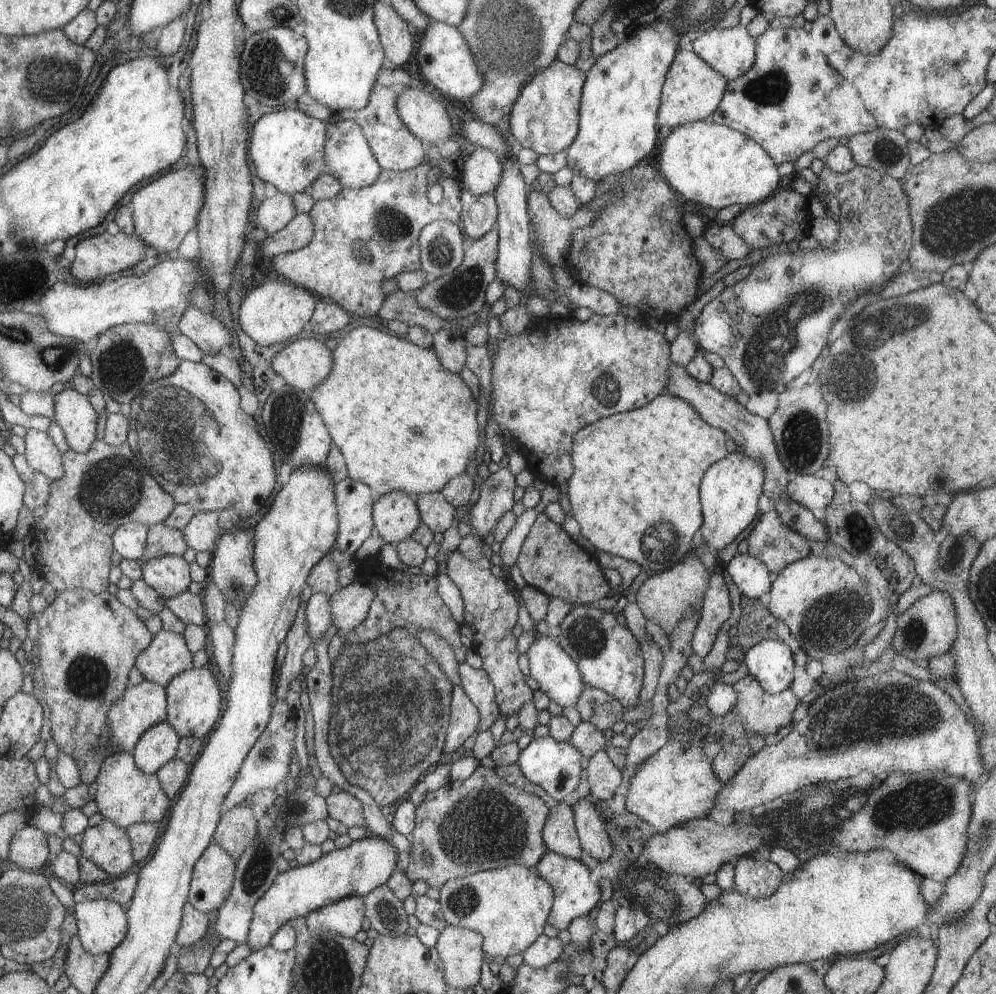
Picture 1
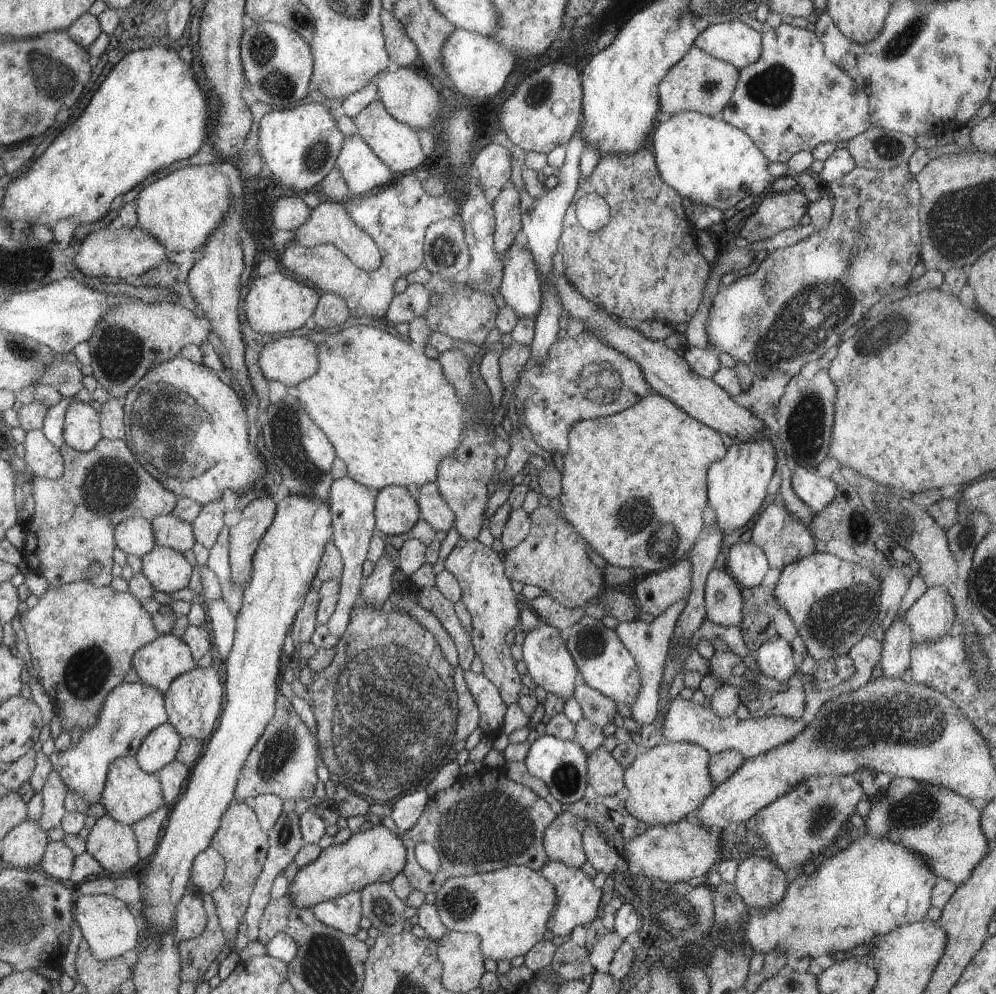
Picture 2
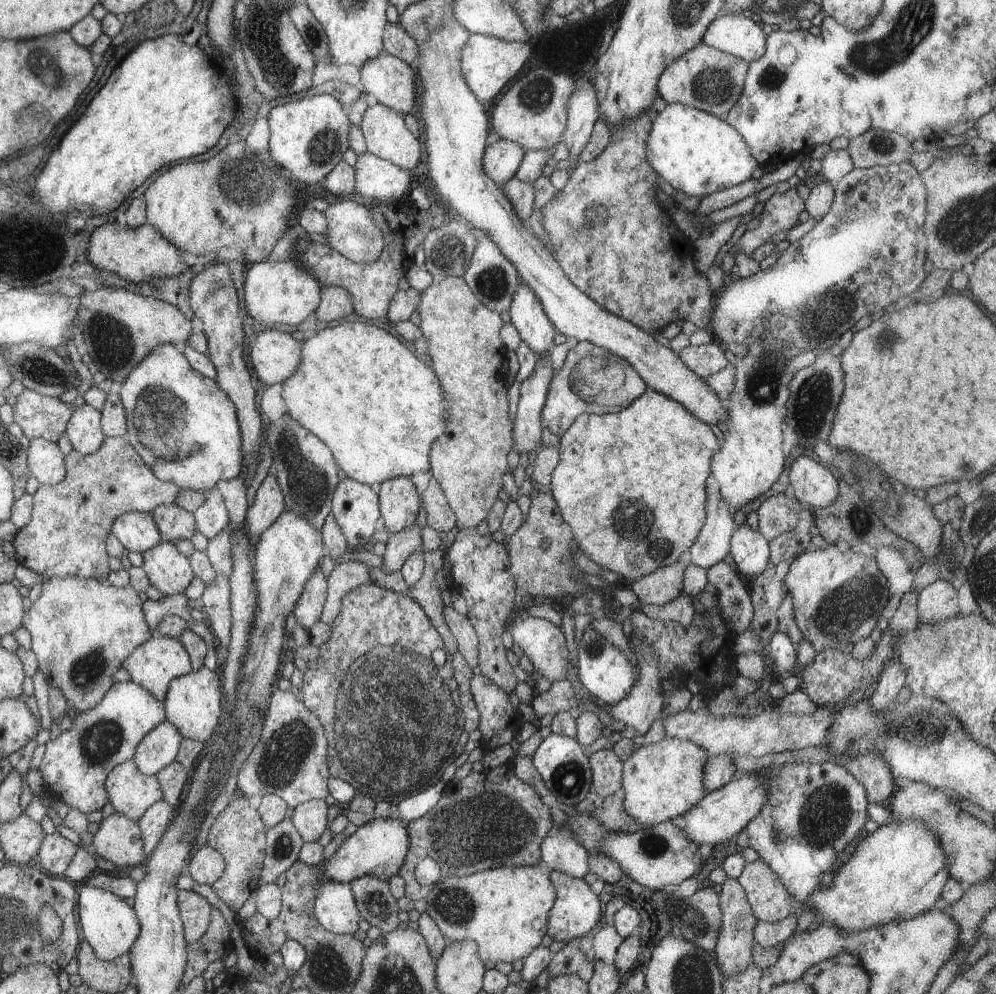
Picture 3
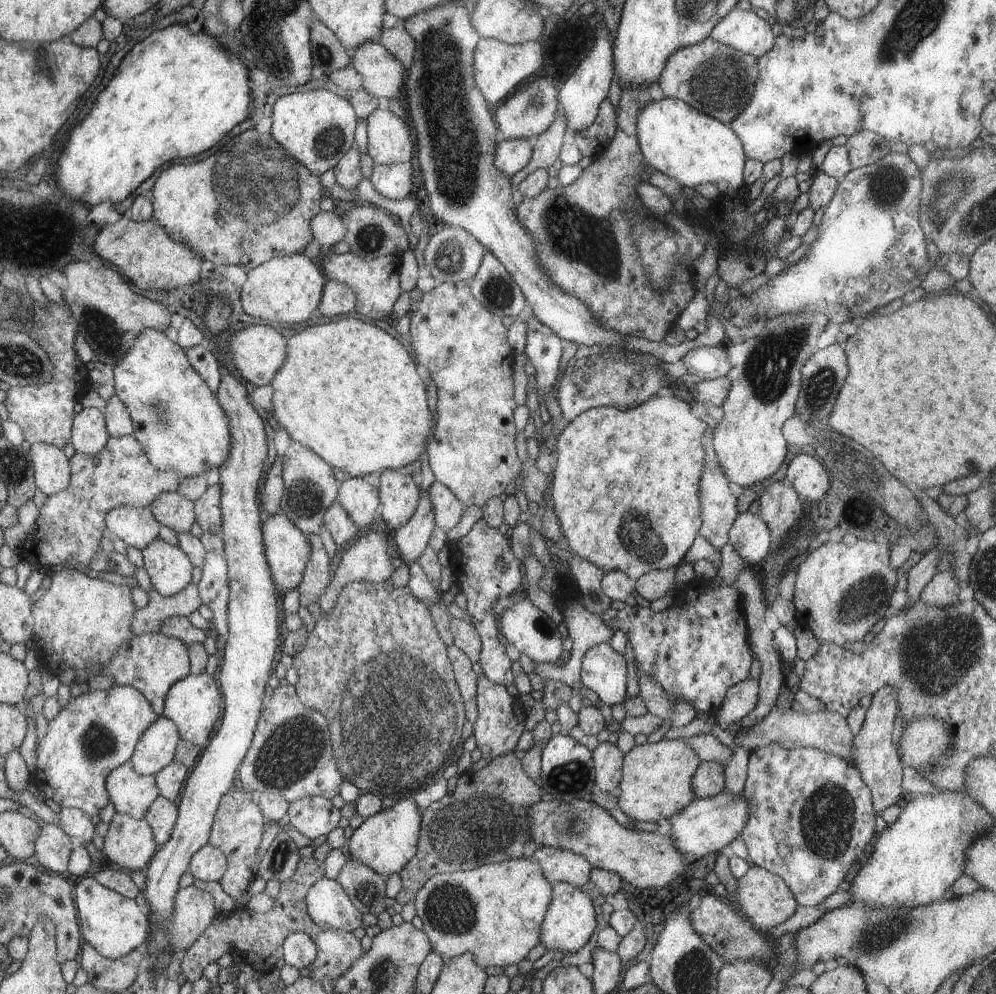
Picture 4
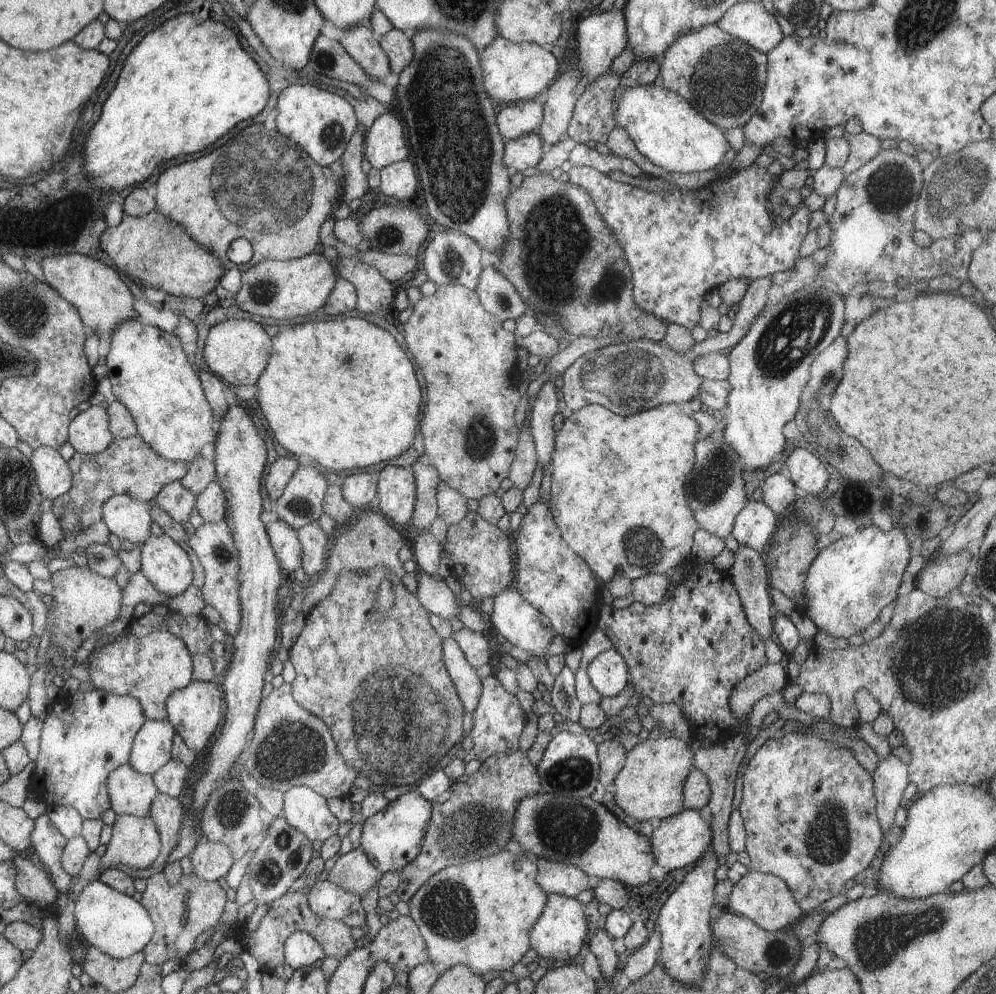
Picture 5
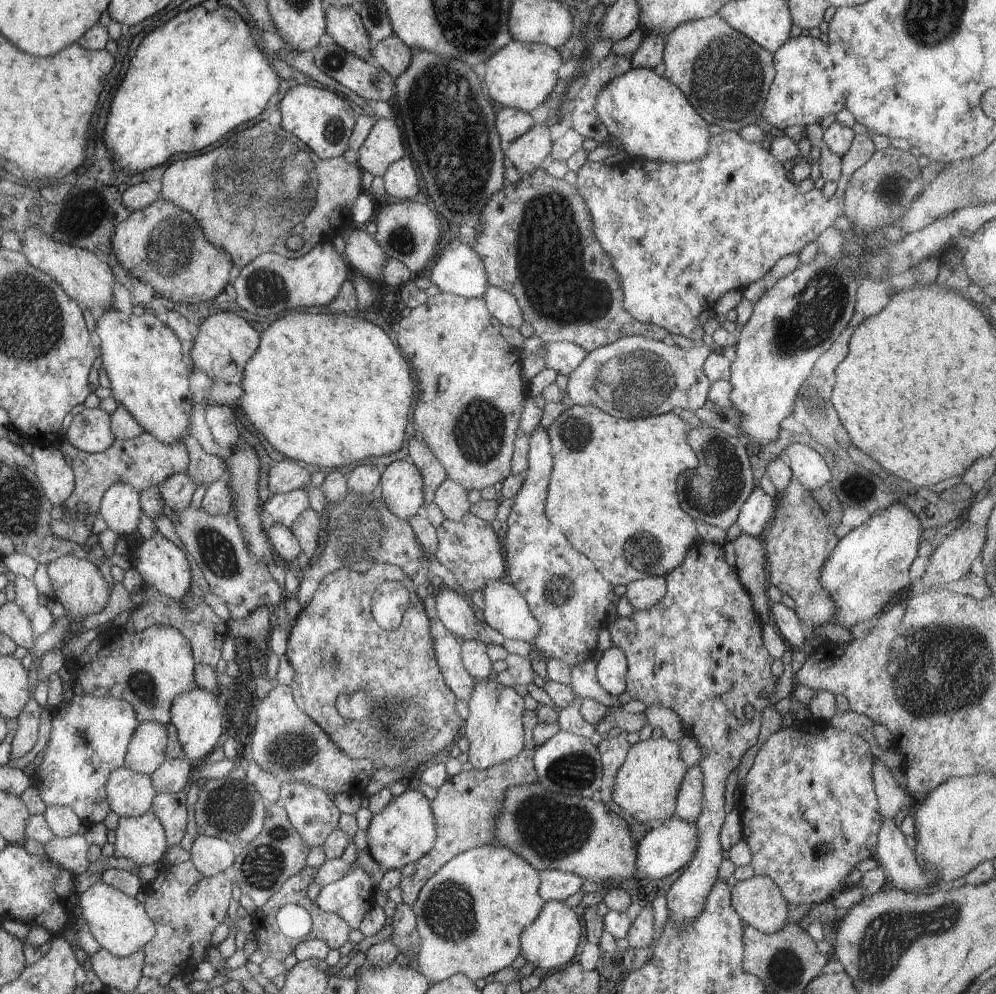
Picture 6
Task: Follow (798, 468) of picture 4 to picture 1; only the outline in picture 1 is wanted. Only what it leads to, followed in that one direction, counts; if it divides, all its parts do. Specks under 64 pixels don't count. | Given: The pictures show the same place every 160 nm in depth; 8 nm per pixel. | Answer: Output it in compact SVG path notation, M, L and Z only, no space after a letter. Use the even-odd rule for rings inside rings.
M791 475L787 483L789 498L808 510L826 508L833 499L835 490L829 481L814 475Z

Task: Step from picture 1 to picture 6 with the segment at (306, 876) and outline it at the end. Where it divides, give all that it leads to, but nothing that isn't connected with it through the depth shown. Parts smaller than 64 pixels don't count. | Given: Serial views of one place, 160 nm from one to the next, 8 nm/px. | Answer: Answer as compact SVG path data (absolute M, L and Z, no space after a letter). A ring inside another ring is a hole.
M414 785L394 797L372 817L367 829L367 852L378 862L382 871L401 869L430 852L436 838L436 829L431 802Z

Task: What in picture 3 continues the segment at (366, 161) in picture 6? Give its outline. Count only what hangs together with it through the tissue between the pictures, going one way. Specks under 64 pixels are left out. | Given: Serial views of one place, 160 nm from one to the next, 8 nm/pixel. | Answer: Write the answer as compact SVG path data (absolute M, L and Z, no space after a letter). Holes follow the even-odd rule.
M372 102L364 112L359 128L365 138L367 152L370 154L410 171L420 163L420 156L422 157L422 151L424 152L422 144L406 127L403 115L395 112L394 109Z

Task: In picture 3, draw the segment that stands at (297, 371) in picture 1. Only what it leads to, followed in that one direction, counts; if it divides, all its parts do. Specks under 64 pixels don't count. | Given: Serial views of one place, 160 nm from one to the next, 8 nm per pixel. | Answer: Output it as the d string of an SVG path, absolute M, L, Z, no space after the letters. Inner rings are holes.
M263 327L255 336L248 358L261 382L267 386L275 385L296 375L302 363L301 342L296 342L291 334L270 327Z

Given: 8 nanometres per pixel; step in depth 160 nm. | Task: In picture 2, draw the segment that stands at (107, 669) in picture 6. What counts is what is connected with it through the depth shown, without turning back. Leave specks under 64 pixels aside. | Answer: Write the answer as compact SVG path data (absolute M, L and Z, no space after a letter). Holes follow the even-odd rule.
M170 633L161 635L159 639L146 644L135 653L134 670L141 683L166 693L180 675L197 666L194 660L190 646Z

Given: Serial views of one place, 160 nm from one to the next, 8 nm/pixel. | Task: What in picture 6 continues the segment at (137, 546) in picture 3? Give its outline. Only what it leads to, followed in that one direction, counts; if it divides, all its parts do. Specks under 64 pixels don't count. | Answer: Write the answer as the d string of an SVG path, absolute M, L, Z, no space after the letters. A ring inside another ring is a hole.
M124 483L112 485L103 496L98 512L110 530L119 537L130 539L130 534L136 532L142 516L138 490Z

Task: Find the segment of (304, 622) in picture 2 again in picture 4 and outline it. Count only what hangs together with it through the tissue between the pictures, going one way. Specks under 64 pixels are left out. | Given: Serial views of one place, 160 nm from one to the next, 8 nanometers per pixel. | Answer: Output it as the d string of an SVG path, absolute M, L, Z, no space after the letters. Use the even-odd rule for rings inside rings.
M308 535L311 541L311 559L308 560L307 568L303 572L303 580L299 584L299 606L306 608L317 600L327 590L330 584L330 558L322 546L322 540L318 535Z

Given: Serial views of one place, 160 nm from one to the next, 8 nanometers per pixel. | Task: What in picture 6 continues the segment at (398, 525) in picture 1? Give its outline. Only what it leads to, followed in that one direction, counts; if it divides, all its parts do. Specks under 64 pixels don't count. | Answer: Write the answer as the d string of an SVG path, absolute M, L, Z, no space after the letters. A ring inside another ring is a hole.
M393 461L381 474L382 500L397 517L410 520L424 506L423 478L416 465Z

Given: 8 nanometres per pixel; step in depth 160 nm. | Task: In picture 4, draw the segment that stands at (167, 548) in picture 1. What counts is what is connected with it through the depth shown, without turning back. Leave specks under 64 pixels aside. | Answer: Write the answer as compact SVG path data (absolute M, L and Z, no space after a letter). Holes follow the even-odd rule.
M176 491L165 492L149 504L155 519L177 533L190 533L194 524L195 503Z

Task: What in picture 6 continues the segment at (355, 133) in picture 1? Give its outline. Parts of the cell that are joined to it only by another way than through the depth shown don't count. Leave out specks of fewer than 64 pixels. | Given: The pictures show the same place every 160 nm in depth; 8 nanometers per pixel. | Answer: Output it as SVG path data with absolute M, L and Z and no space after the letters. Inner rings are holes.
M403 157L388 166L383 174L385 192L392 198L414 199L420 186L418 174L414 170L414 162L409 157Z

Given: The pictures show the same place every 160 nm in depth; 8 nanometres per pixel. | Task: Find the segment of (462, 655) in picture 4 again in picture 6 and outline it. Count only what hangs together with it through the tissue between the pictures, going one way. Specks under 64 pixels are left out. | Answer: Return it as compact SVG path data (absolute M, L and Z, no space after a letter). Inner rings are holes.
M434 617L430 622L439 670L448 688L457 696L457 700L468 703L478 680L464 668L461 644L455 635L441 623L440 619Z

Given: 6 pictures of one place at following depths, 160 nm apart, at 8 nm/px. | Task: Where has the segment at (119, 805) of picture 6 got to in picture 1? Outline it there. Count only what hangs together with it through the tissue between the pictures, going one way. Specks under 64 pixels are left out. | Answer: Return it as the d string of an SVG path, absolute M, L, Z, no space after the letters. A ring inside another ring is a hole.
M130 752L113 753L104 758L96 782L94 801L103 819L114 821L122 829L142 822L161 824L170 810L170 797L162 788L157 774L147 774L135 764L135 757Z

